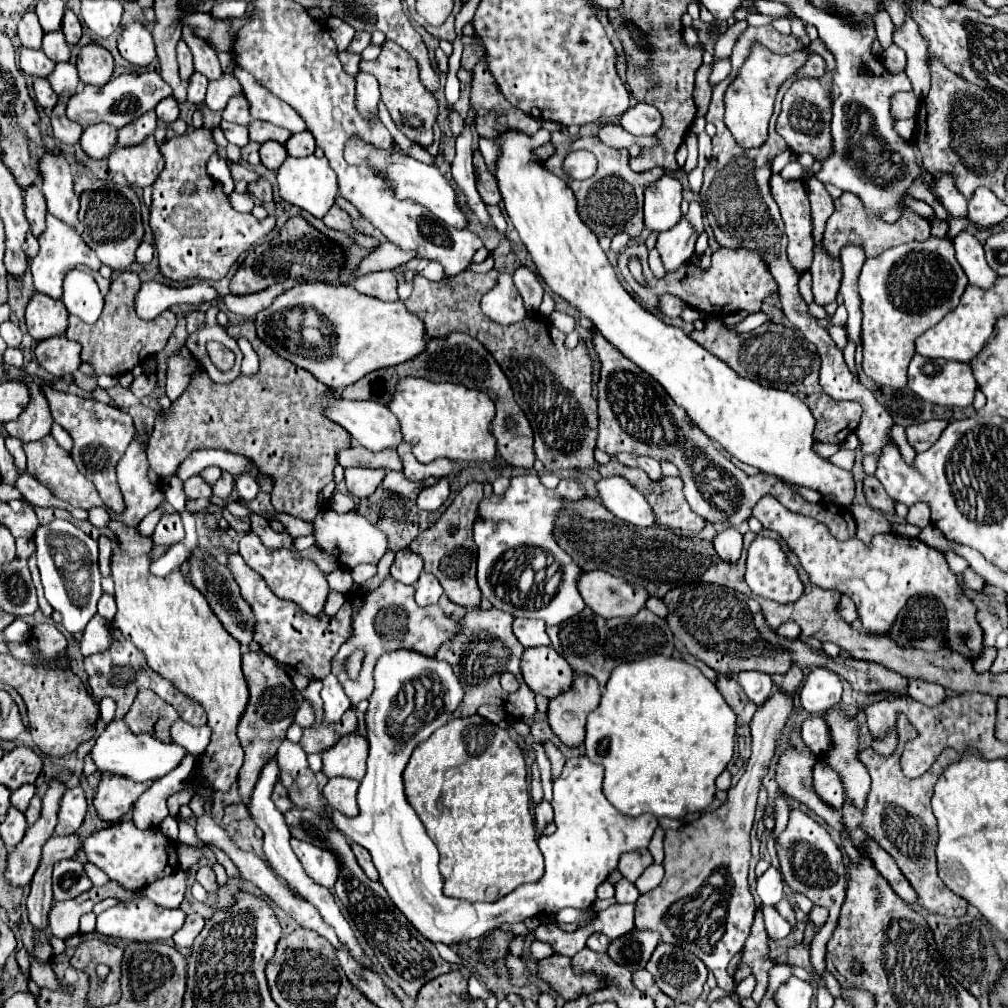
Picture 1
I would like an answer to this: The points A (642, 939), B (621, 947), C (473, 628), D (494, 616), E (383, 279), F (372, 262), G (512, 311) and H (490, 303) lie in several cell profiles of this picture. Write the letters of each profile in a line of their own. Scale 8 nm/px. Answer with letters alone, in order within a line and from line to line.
A B
C D
E
F
G H

